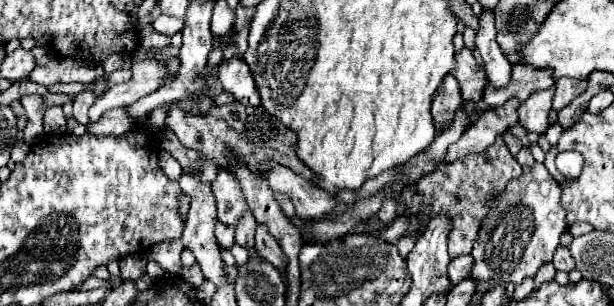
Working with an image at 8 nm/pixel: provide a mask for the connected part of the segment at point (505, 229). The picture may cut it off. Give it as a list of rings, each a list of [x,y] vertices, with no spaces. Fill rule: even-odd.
[[[544,164],[524,168],[524,174],[512,180],[506,190],[492,200],[490,210],[484,216],[480,234],[472,248],[472,278],[520,284],[526,276],[536,276],[536,270],[552,260],[560,244],[560,234],[566,228],[558,182],[550,176]]]

